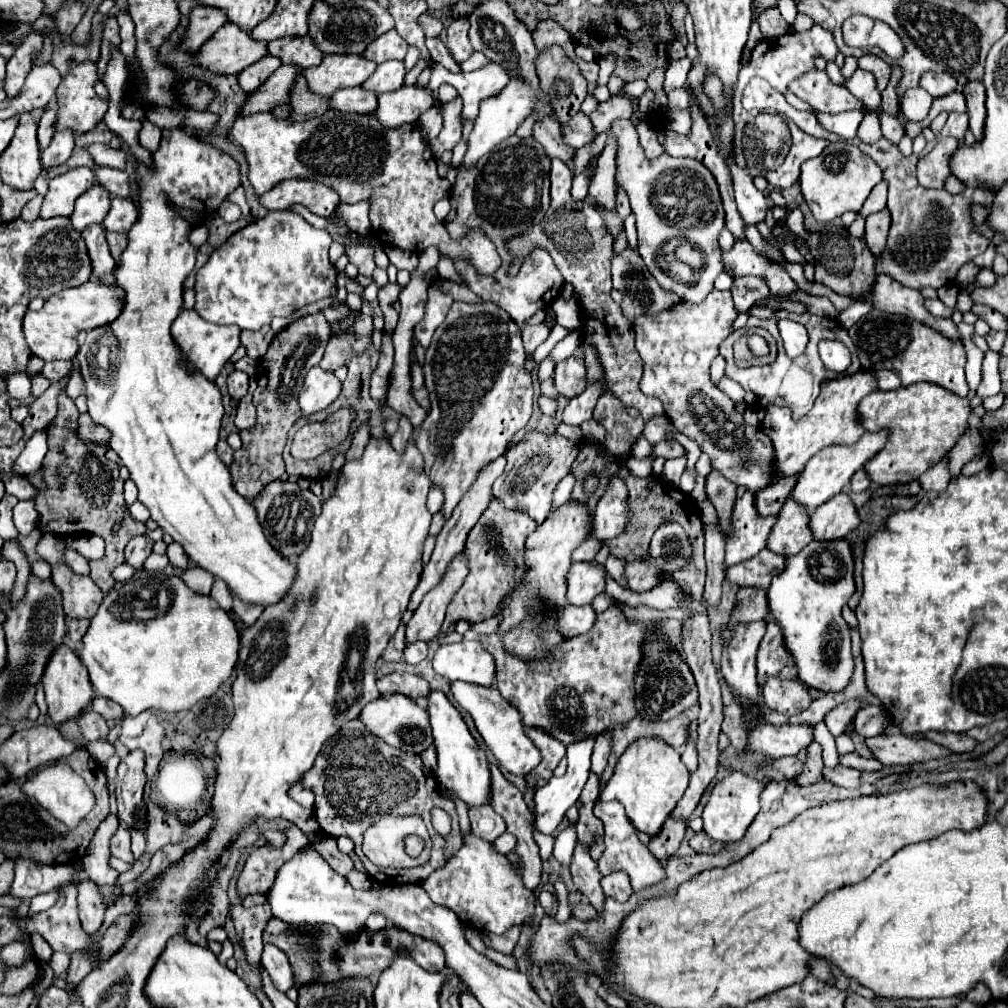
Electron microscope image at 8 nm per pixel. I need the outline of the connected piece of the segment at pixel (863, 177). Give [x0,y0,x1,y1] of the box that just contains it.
[800,142,882,222]

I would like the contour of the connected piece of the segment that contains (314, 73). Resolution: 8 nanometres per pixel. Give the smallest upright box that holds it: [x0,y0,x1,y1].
[304,54,376,96]

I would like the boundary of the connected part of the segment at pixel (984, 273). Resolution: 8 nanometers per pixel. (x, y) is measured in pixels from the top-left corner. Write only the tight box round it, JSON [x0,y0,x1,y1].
[968,269,996,291]

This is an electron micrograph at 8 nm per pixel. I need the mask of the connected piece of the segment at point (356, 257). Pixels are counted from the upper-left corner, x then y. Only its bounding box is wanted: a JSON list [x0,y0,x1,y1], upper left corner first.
[346,244,374,278]

